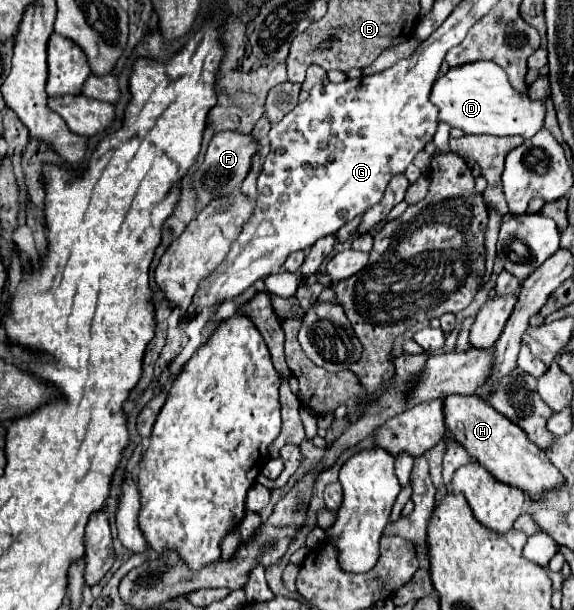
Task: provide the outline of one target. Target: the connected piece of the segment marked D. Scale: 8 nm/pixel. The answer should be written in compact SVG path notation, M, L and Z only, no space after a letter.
M474 61L460 67L450 67L446 75L434 81L430 101L440 109L438 121L458 127L464 133L490 135L522 135L524 139L536 135L544 121L544 103L530 101L528 95L516 93L506 77L506 71L492 61Z

